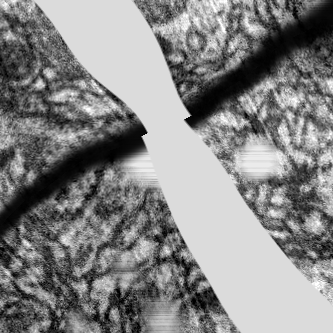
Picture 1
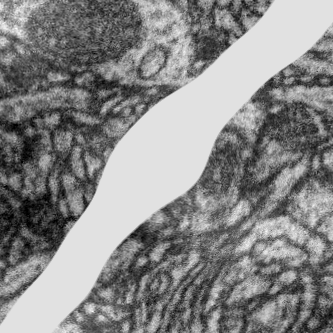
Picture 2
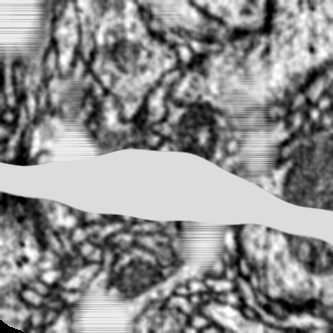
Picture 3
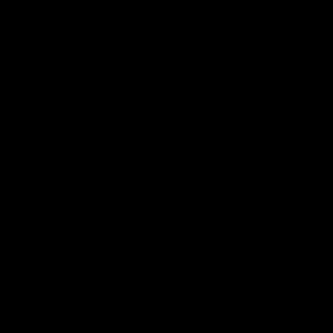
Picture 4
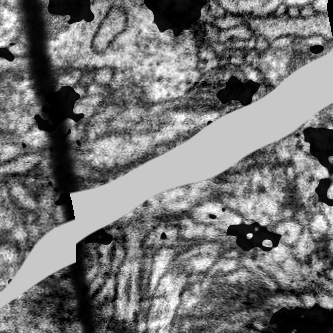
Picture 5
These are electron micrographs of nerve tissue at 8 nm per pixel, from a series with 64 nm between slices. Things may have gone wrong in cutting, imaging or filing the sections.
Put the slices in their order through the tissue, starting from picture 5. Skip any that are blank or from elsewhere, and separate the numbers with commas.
5, 2, 1, 3

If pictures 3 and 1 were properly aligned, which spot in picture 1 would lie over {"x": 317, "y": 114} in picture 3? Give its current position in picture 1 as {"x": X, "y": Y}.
{"x": 48, "y": 83}

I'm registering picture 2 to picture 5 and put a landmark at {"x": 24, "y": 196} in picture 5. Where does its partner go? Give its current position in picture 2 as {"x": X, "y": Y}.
{"x": 44, "y": 254}

